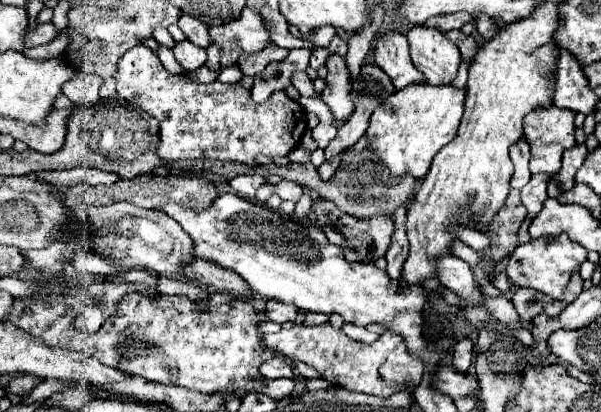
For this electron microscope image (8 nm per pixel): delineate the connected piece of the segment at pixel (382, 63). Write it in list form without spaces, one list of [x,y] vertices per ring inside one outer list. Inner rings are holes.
[[[392,33],[378,39],[374,47],[374,61],[392,79],[392,85],[396,91],[406,85],[426,83],[426,77],[410,61],[408,41],[404,35]]]

